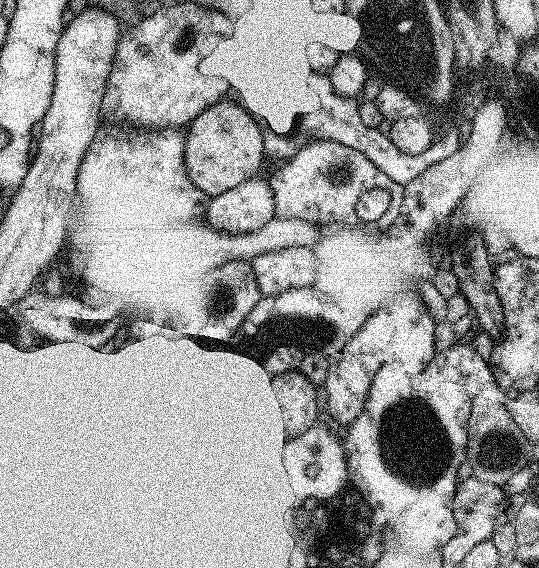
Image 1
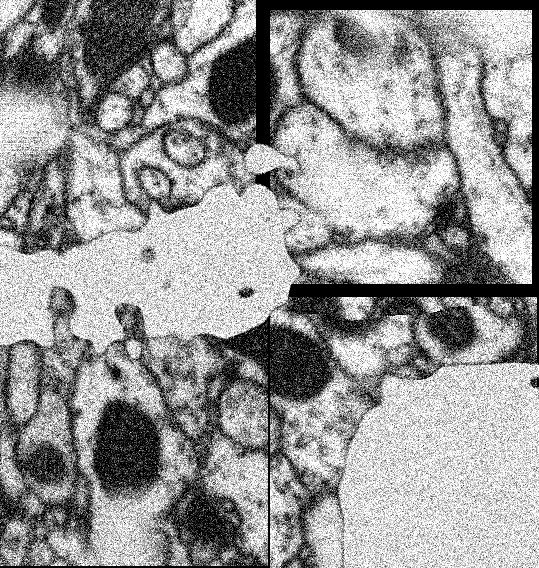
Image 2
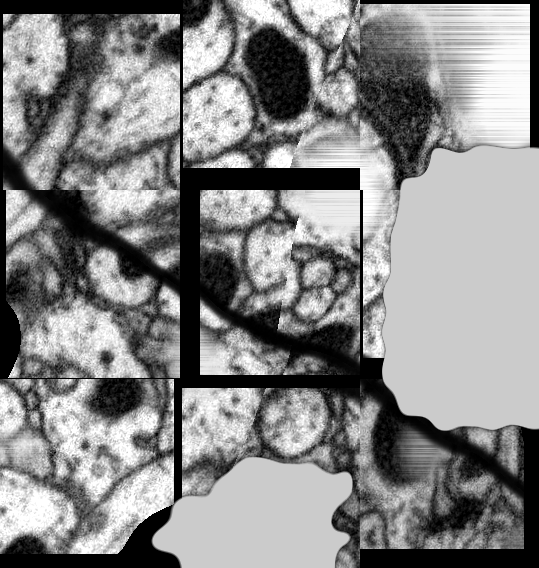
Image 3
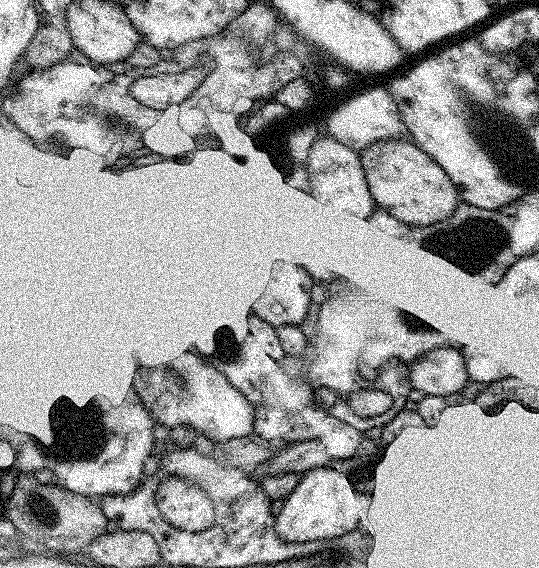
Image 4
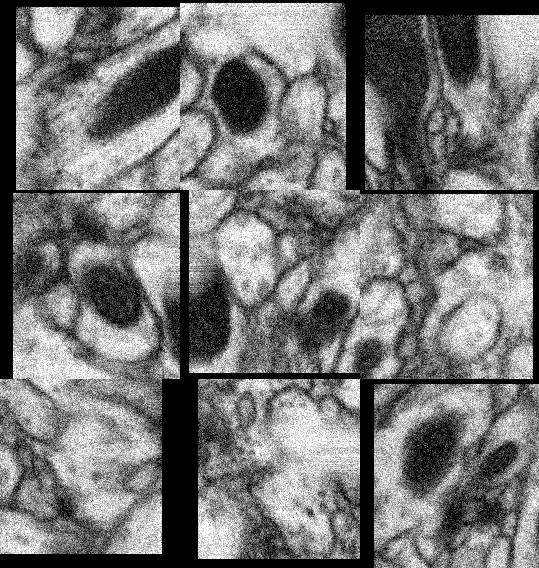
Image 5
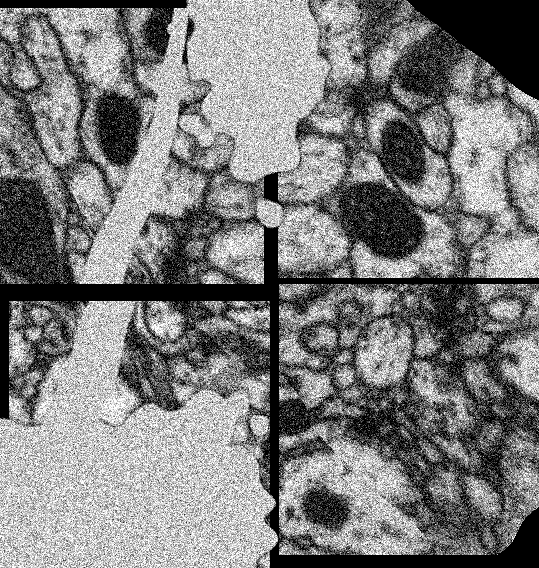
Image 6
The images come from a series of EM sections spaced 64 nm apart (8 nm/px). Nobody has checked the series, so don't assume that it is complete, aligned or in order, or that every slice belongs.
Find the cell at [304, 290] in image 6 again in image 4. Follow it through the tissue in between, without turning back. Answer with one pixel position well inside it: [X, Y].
[263, 336]

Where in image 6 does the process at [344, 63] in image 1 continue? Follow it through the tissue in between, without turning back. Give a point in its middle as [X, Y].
[85, 184]

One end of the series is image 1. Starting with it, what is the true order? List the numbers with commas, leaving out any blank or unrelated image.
1, 2, 3, 4, 5, 6

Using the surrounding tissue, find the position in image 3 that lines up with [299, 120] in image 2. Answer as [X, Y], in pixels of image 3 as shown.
[230, 83]

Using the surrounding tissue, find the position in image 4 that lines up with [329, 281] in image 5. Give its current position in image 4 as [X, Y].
[249, 348]

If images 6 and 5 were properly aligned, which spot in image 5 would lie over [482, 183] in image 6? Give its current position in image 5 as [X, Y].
[72, 378]

